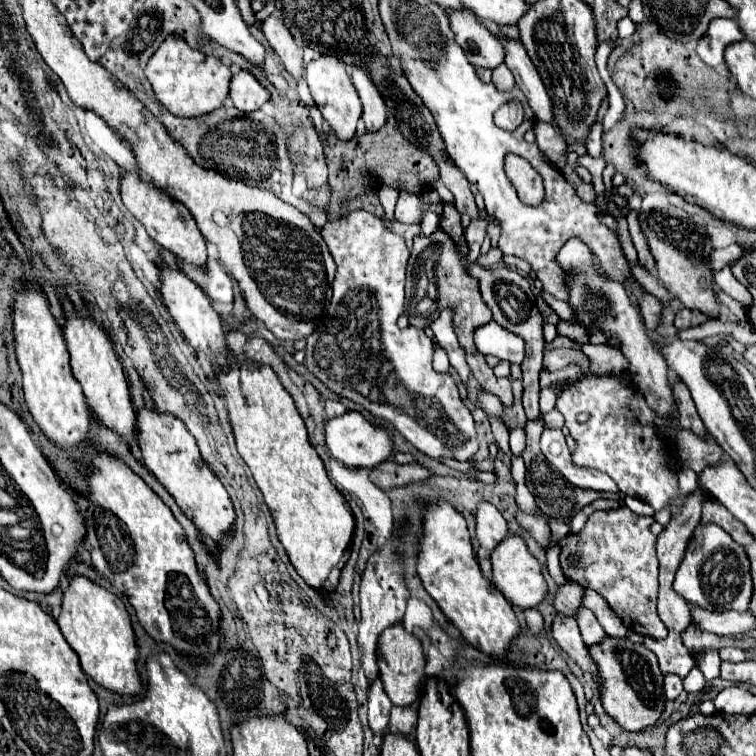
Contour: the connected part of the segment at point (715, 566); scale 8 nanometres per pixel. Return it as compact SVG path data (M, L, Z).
M717 525L699 527L687 545L673 589L691 605L707 611L747 611L753 583L749 579L749 561L743 547Z

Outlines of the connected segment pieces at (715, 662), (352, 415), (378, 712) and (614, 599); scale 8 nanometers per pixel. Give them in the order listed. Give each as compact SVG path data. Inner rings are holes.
M705 649L703 653L699 651L699 655L695 655L695 657L697 657L695 663L697 663L697 667L701 669L701 673L705 675L707 681L719 677L719 663L721 663L721 659L719 659L719 653L715 649Z
M349 411L341 417L335 417L335 419L329 419L325 423L325 437L327 437L327 447L331 451L331 455L347 465L347 467L363 467L363 469L371 469L375 467L377 463L385 461L391 457L393 453L393 443L391 443L391 437L381 429L381 427L375 427L373 423L369 423L361 413L357 411Z
M373 679L369 685L369 725L375 733L387 733L391 699L385 695L381 679Z
M627 507L595 511L583 531L561 539L561 569L567 579L597 591L627 629L665 639L667 627L657 613L657 537L649 529L651 523L653 517L639 517Z

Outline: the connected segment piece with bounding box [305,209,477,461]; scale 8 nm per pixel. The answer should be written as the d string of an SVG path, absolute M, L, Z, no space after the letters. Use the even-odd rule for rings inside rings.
M363 209L351 211L335 221L327 221L319 233L335 259L337 273L329 311L321 327L307 337L305 367L337 395L365 407L373 417L381 417L391 423L421 453L429 457L451 457L457 461L473 459L477 451L475 423L459 395L457 381L453 375L441 375L433 369L433 343L423 329L397 327L397 317L405 309L403 287L409 259L405 241L391 233L377 215Z

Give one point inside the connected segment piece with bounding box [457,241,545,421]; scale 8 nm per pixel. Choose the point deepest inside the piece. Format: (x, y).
(508, 294)

